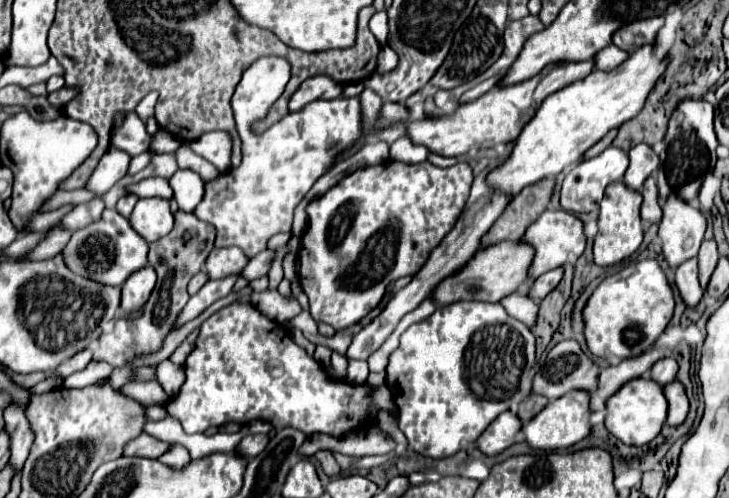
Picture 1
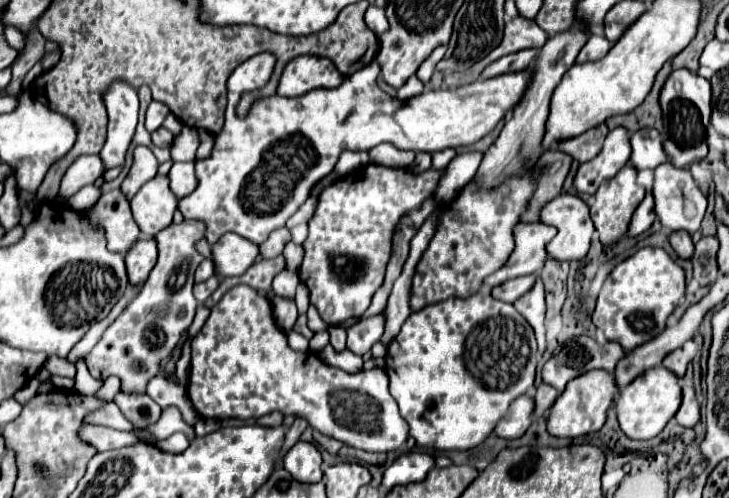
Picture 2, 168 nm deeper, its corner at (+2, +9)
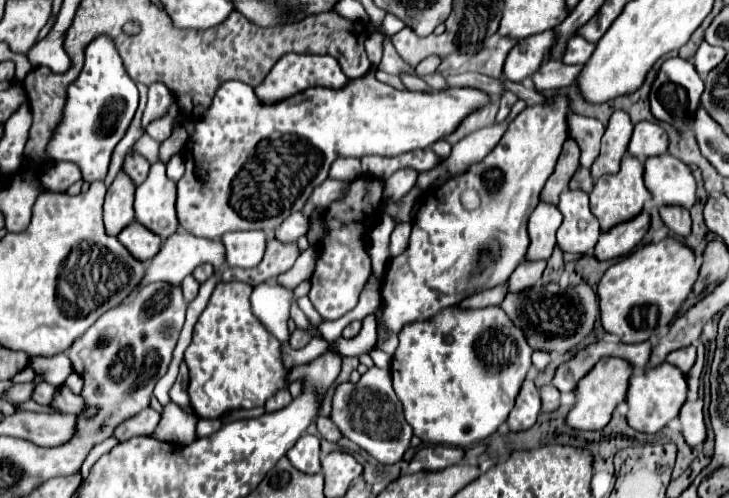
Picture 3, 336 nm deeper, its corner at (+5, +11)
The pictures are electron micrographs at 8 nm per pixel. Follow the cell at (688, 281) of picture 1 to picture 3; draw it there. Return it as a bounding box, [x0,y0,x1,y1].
[659,206,691,236]

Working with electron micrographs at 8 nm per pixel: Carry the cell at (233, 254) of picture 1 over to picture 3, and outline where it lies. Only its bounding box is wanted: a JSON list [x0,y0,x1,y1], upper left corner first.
[221,232,265,268]

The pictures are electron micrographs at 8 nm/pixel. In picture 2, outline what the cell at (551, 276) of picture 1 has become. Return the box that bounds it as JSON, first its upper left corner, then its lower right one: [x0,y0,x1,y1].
[490,276,536,302]

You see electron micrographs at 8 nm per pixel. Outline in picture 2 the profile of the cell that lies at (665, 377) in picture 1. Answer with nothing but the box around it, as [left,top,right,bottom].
[662,350,688,378]

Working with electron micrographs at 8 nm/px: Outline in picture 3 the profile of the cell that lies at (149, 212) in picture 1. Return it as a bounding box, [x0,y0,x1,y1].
[135,162,179,240]

